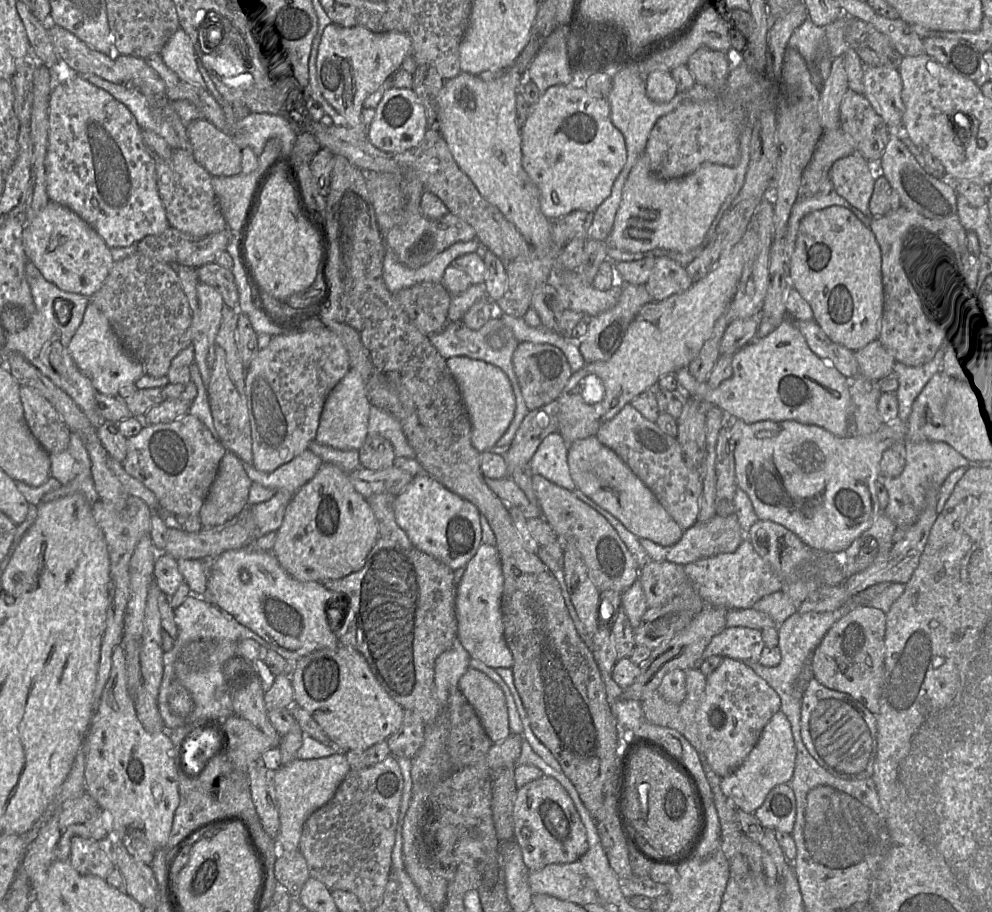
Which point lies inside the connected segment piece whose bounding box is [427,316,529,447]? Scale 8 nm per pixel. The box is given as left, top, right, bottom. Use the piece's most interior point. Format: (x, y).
(495, 343)

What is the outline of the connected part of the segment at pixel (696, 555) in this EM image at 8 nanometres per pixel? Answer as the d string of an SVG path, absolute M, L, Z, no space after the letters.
M733 513L726 517L715 515L707 521L697 520L694 525L684 530L681 539L671 546L663 546L645 538L639 538L639 541L651 560L685 565L718 554L734 552L745 537L746 534L742 531L738 518Z

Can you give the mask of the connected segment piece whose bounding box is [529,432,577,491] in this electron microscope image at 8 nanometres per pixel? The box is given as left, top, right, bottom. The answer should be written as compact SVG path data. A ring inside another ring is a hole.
M559 432L547 435L529 462L534 474L573 491L577 487L571 478L568 466L568 445Z

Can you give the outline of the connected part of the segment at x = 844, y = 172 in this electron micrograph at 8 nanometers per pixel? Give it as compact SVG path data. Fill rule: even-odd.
M857 152L837 159L830 170L834 191L871 219L869 203L876 172L876 167Z

